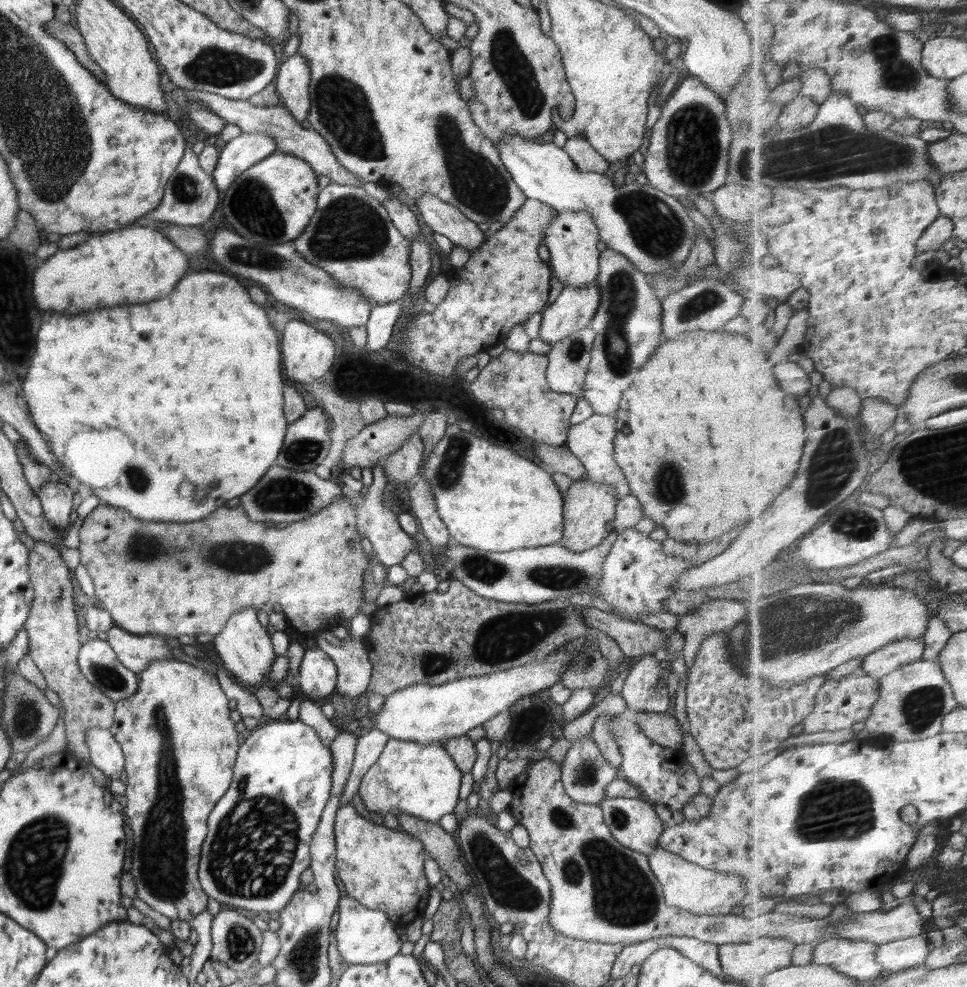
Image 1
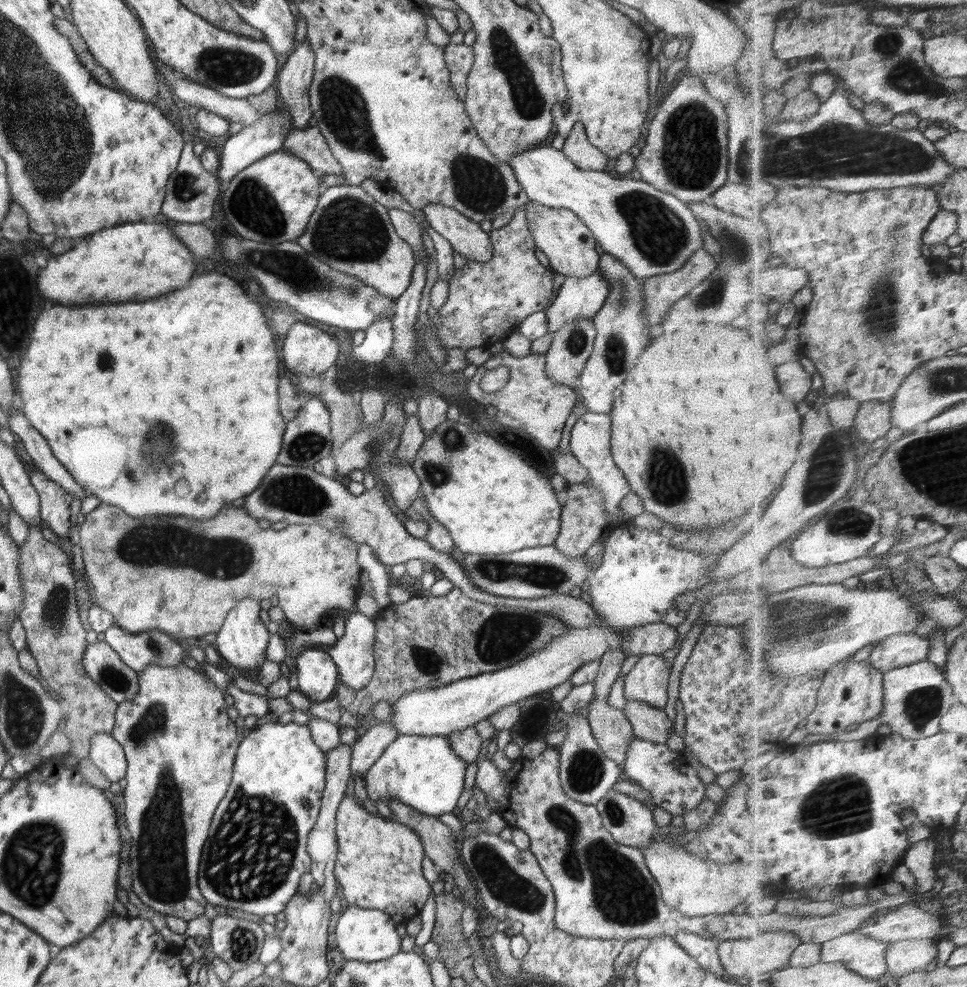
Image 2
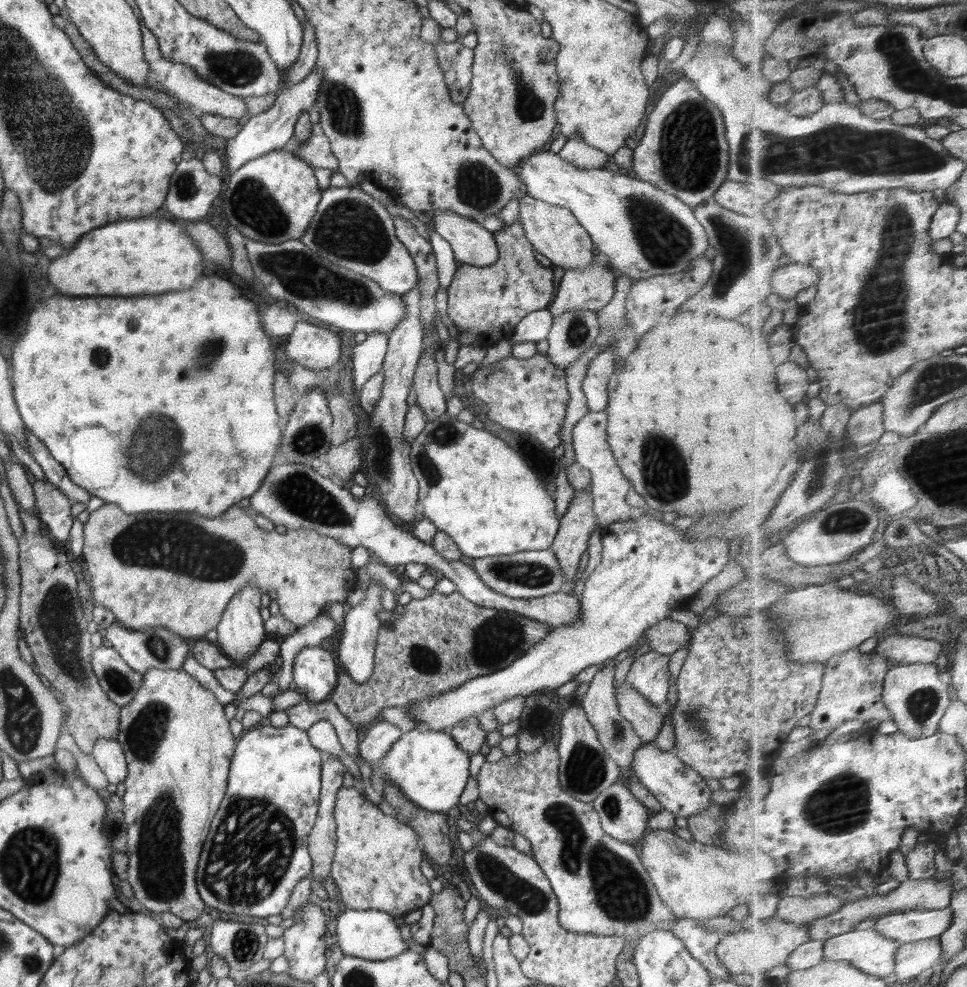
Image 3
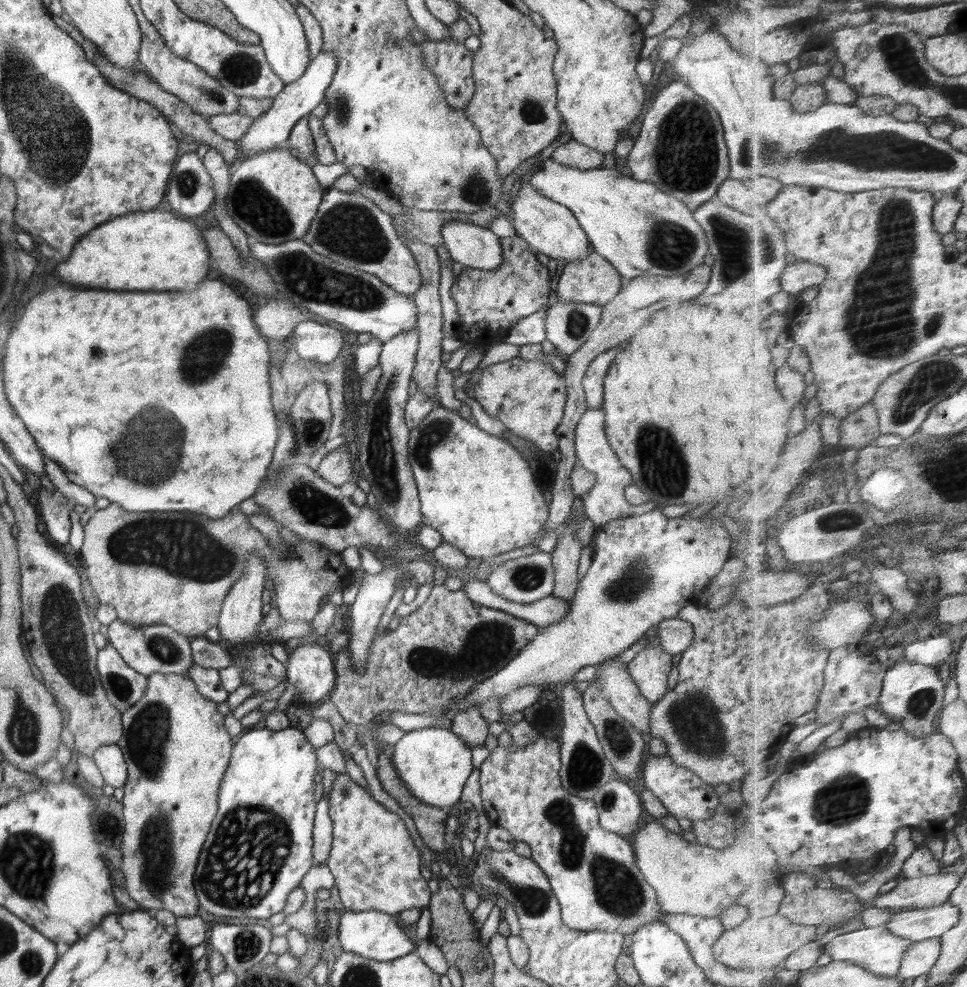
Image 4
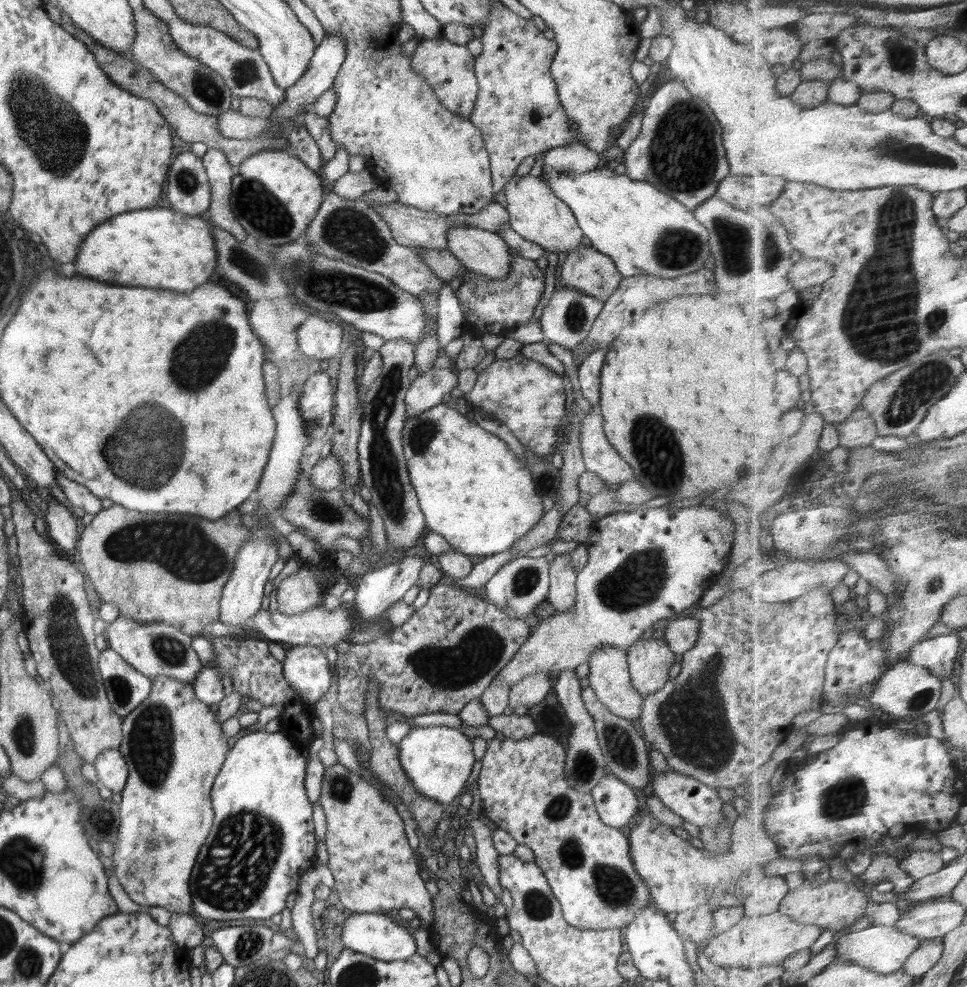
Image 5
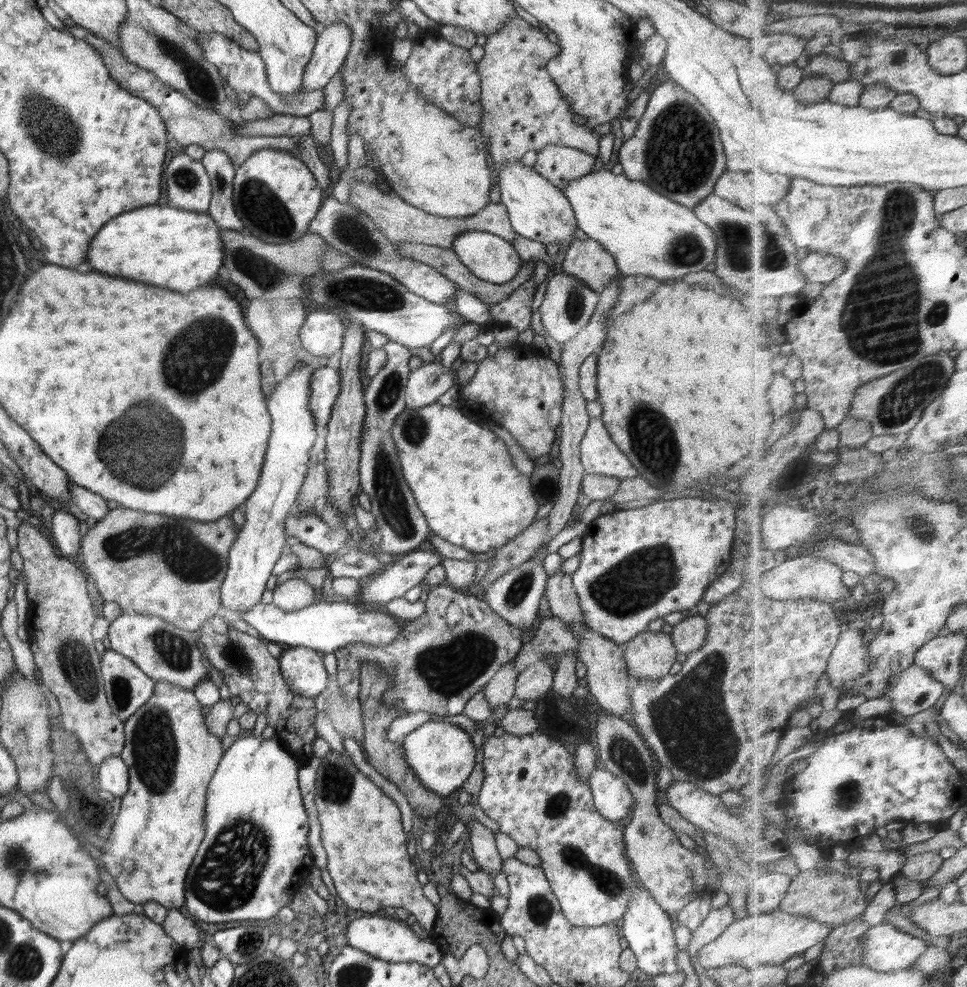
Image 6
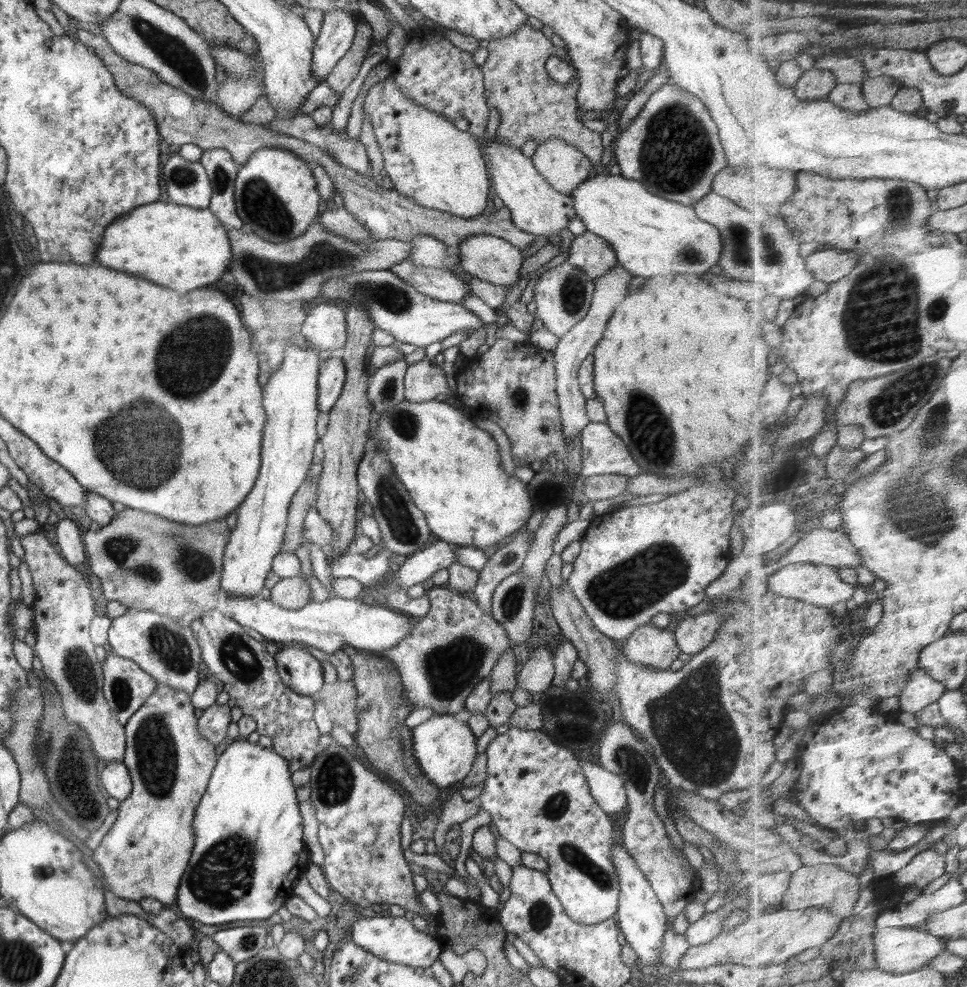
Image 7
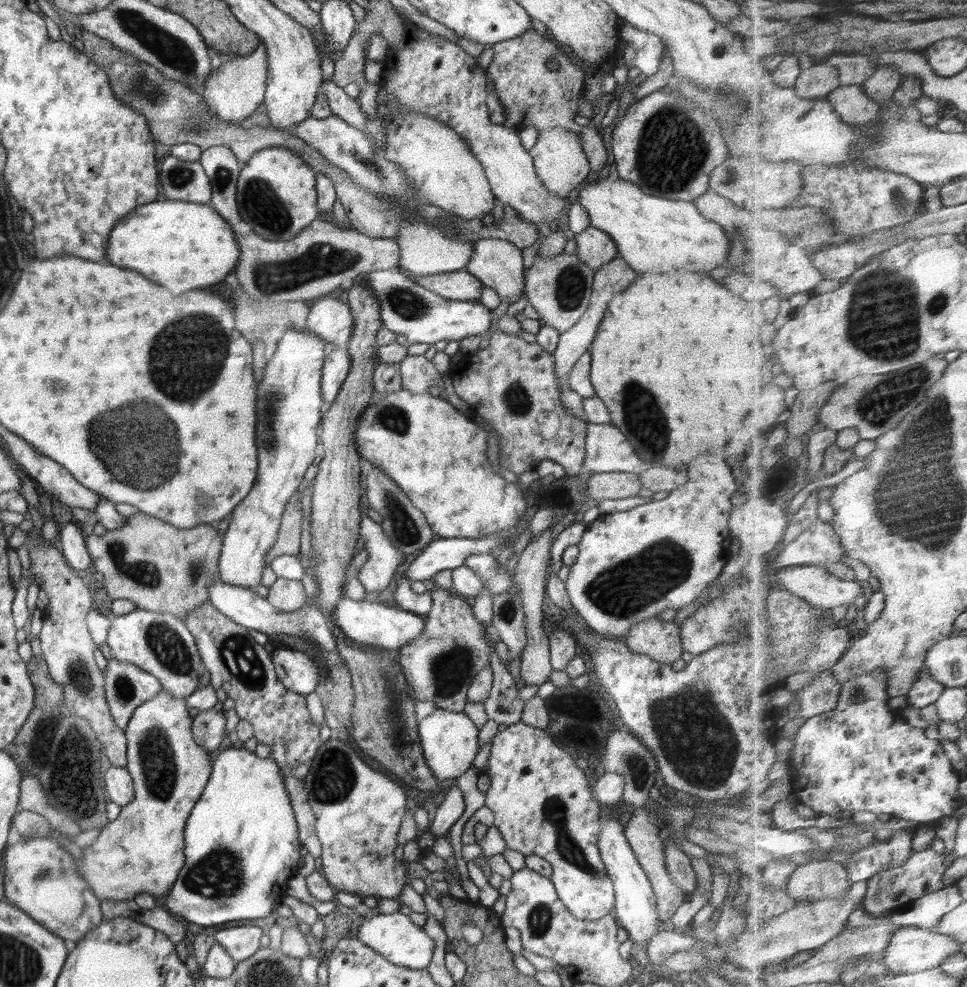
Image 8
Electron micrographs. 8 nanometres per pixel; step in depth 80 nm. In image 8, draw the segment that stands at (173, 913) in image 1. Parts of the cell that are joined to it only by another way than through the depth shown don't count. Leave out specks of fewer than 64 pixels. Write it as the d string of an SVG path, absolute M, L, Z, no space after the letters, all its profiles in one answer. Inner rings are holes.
M162 690L156 698L136 707L128 721L124 731L127 740L125 767L133 780L133 799L122 807L116 820L102 828L93 845L83 849L83 857L75 860L77 871L100 901L105 898L113 901L134 900L144 892L156 898L166 896L185 865L184 829L213 767L209 754L192 737L189 709L184 699L174 698L170 692Z

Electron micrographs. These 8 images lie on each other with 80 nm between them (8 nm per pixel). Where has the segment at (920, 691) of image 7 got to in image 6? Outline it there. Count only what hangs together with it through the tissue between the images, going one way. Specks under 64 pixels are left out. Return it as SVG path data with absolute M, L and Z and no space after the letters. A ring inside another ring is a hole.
M915 665L896 674L882 698L892 700L895 711L912 718L934 708L946 689L930 671Z

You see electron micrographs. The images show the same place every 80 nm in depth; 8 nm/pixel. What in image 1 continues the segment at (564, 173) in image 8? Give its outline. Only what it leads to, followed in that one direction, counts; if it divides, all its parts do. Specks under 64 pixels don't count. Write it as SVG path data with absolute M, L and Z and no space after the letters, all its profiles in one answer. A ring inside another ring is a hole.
M582 132L569 138L563 149L581 171L605 173L608 170L609 162L590 146Z

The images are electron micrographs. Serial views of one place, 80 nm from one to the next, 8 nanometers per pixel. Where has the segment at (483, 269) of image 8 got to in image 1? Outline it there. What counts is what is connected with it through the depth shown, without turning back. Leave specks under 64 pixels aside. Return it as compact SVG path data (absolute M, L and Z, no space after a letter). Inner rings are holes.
M424 194L416 202L422 220L434 231L450 239L456 246L475 253L488 237L454 206L434 198L432 194Z

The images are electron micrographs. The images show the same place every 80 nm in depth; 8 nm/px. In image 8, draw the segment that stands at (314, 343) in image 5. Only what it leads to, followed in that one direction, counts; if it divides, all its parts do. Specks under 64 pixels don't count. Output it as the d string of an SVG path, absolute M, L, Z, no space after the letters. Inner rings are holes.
M333 293L320 297L310 307L305 328L308 333L318 335L322 341L343 347L352 336L354 319L349 306Z

